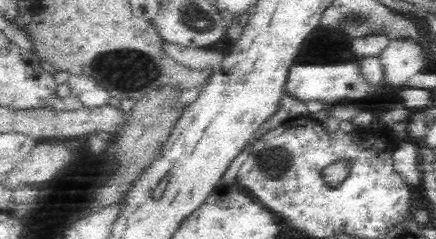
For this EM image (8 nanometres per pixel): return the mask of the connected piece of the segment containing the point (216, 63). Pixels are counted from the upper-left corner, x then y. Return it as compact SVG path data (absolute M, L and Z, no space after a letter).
M163 41L162 50L176 62L192 69L218 70L224 55L213 50L185 47L179 44Z

